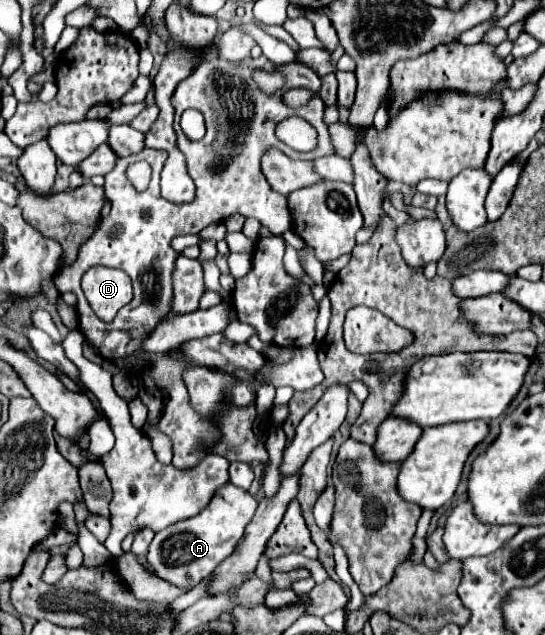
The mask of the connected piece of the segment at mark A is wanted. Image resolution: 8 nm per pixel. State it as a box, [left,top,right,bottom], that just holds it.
[146,483,258,589]

